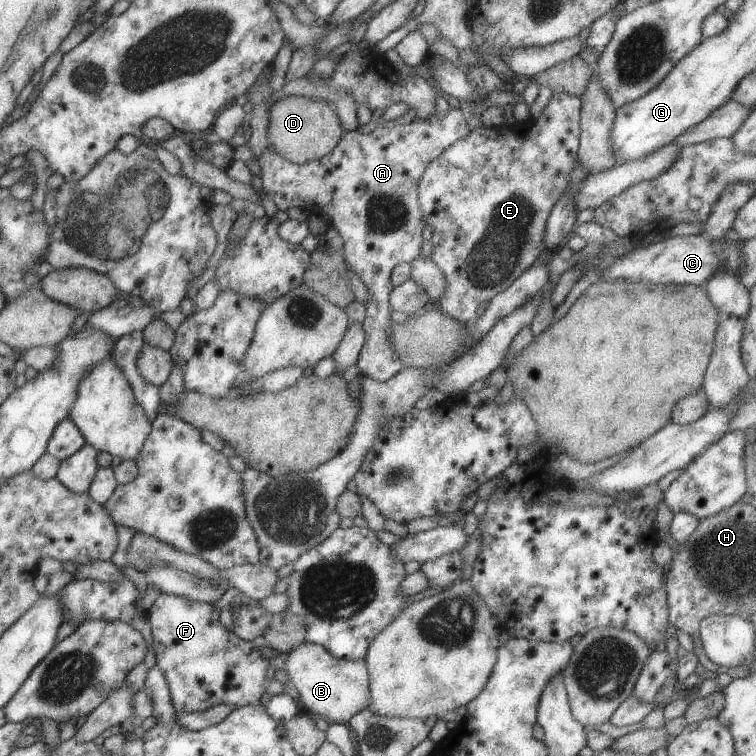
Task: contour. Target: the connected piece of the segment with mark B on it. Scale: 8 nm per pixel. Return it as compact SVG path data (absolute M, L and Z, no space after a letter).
M303 643L287 653L285 670L287 680L297 690L303 711L313 717L324 718L330 724L347 724L347 721L369 704L369 680L365 658L347 660L329 654L321 645Z

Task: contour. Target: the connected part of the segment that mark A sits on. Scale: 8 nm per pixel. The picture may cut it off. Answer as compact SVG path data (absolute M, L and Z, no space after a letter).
M448 108L444 114L435 111L433 116L425 120L408 120L383 124L367 134L356 130L343 132L329 154L305 164L298 165L281 158L273 146L268 146L263 156L257 159L260 166L261 188L273 203L276 210L285 211L291 206L301 206L311 215L323 219L327 225L337 230L343 241L343 258L346 265L367 288L367 304L363 330L365 340L357 357L357 368L366 377L377 382L385 382L395 376L404 366L399 362L389 344L389 326L391 325L388 294L392 289L389 282L392 268L399 263L409 263L419 255L423 242L421 230L424 220L419 204L417 204L417 182L425 170L428 161L433 160L446 146L467 136L467 114L459 108Z

